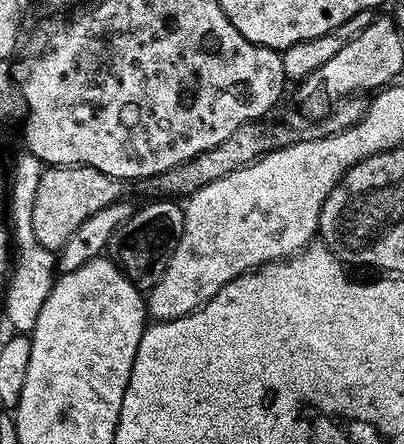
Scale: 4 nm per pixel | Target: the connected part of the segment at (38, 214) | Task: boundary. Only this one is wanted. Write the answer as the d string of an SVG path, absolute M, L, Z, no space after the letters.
M51 165L43 168L36 188L35 203L32 208L32 228L36 240L41 246L53 251L60 250L64 243L68 243L68 238L88 219L91 215L96 215L100 207L108 207L112 203L123 200L124 183L112 175L104 175L104 171L96 171L96 167L84 167L83 165Z

